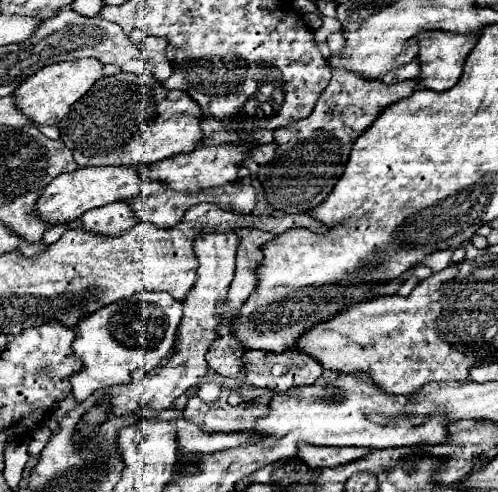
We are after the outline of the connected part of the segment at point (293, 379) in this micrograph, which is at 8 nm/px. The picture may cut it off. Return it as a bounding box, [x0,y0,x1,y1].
[242,349,322,391]

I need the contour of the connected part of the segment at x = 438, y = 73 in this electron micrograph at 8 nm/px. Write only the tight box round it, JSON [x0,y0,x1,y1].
[418,31,478,91]

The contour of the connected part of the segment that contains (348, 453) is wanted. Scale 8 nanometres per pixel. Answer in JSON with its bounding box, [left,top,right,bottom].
[300,447,370,467]

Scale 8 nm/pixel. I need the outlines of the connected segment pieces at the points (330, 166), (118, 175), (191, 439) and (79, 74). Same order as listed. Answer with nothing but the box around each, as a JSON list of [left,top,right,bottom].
[[256,69,418,213],[40,165,166,223],[178,417,250,453],[14,57,104,125]]

